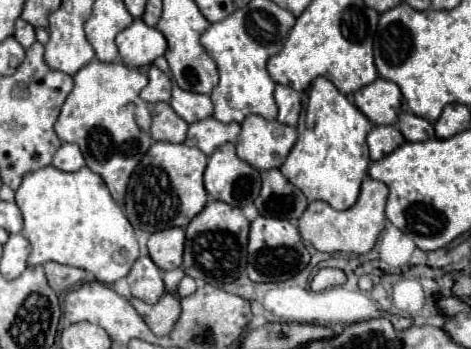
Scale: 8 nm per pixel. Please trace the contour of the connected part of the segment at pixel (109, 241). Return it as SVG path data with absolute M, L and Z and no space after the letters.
M44 167L28 173L16 189L16 205L24 217L24 237L32 245L28 265L48 261L80 267L100 283L112 285L126 277L138 259L138 241L120 205L108 193L104 179L82 167L74 173Z

